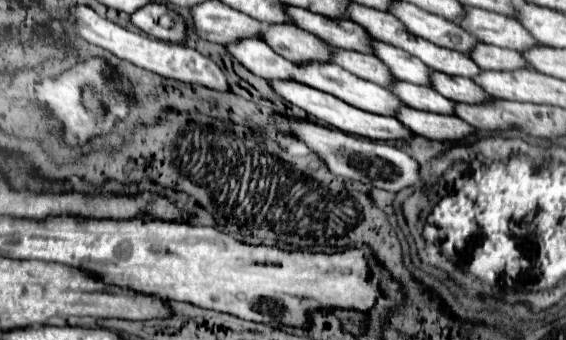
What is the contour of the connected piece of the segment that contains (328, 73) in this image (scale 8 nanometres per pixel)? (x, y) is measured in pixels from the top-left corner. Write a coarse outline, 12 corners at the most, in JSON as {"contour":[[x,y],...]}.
{"contour":[[300,64],[298,82],[382,116],[406,104],[336,64]]}

